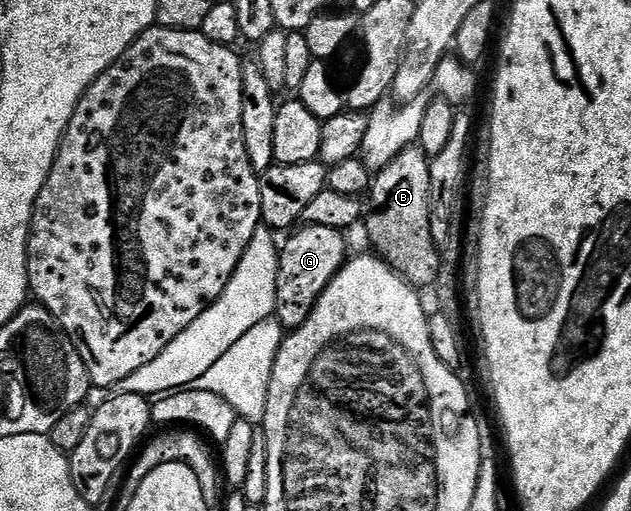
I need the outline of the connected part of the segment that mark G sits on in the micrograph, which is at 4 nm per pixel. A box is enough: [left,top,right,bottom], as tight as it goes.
[274,224,348,331]

